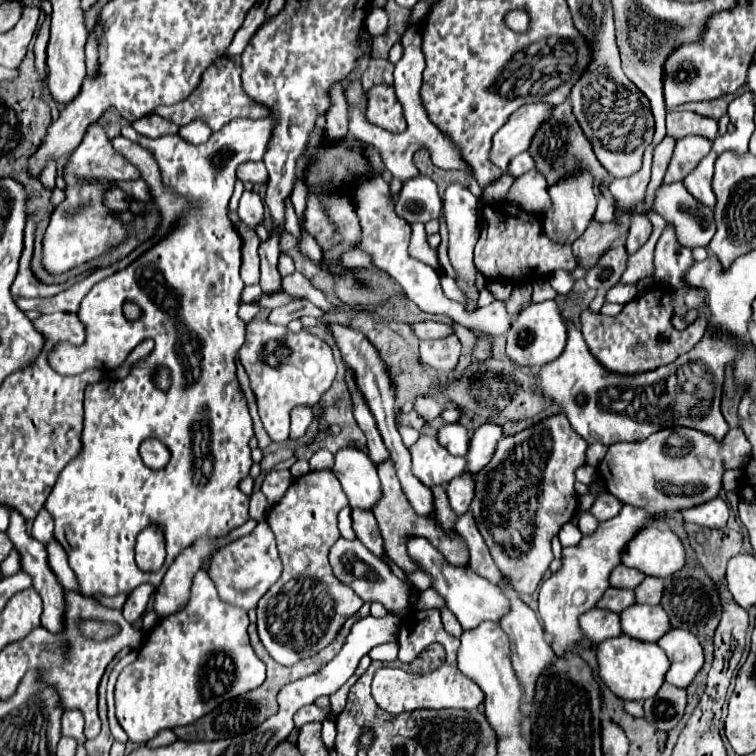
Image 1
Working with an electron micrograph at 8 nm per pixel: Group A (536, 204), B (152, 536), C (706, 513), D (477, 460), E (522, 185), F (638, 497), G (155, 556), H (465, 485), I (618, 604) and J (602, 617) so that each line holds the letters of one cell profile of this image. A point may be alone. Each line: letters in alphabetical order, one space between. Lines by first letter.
A E
B G
C
D
F
H
I
J

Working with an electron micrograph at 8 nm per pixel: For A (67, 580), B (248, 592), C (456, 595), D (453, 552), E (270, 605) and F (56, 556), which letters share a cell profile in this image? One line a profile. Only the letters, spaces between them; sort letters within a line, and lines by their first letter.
A F
B
C
D
E

